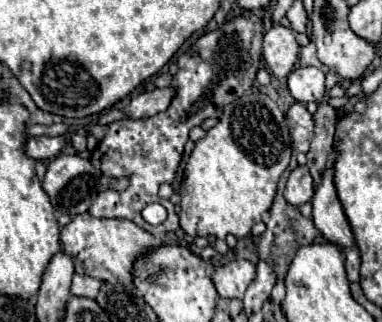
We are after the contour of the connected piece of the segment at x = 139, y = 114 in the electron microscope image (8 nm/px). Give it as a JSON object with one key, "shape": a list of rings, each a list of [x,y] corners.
{"shape":[[[172,88],[144,92],[130,100],[130,104],[124,108],[124,114],[128,118],[150,118],[158,112],[164,112],[168,102],[172,102]]]}

